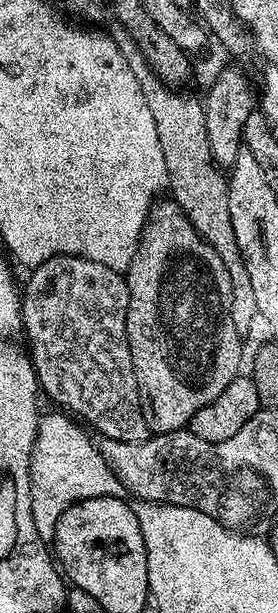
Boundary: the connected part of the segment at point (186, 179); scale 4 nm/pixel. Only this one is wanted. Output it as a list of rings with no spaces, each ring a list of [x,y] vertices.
[[[123,28],[111,31],[111,38],[118,44],[122,56],[130,64],[130,72],[134,72],[134,80],[140,82],[142,92],[146,96],[146,104],[150,108],[150,116],[154,116],[158,128],[158,144],[162,144],[162,152],[166,160],[168,173],[167,189],[172,190],[171,201],[182,208],[182,212],[190,220],[190,224],[200,235],[222,256],[222,264],[230,272],[232,281],[232,315],[234,324],[247,331],[252,318],[257,317],[254,288],[250,288],[250,272],[246,272],[246,264],[238,252],[238,244],[234,240],[234,224],[230,224],[230,204],[228,203],[228,184],[212,161],[210,140],[206,136],[206,116],[203,101],[188,94],[179,94],[179,89],[165,83],[156,74],[154,68],[146,60],[134,42],[130,32]]]

